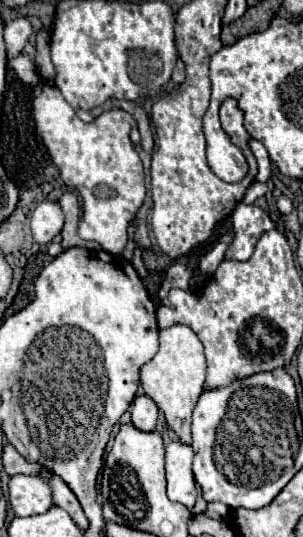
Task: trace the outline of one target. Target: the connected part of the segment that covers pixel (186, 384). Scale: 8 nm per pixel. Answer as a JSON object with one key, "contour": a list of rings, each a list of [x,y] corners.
{"contour":[[[172,325],[170,329],[160,331],[160,349],[156,357],[140,369],[140,381],[150,399],[158,405],[164,413],[168,427],[180,437],[182,443],[190,445],[190,423],[192,423],[192,409],[202,393],[206,377],[206,361],[204,361],[204,345],[196,337],[192,329],[186,325]]]}

